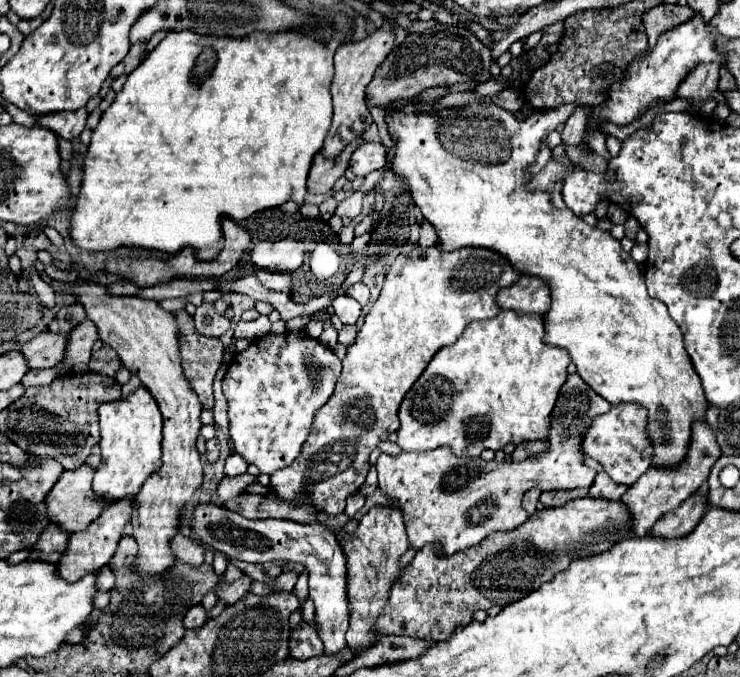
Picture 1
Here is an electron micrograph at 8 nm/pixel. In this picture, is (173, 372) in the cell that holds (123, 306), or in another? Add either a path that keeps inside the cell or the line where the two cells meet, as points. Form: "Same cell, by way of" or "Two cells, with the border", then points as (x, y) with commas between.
Same cell, by way of (146, 340)

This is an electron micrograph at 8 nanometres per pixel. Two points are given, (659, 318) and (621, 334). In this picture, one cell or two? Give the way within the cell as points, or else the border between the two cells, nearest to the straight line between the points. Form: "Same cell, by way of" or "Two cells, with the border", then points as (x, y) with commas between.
Same cell, by way of (640, 332)

